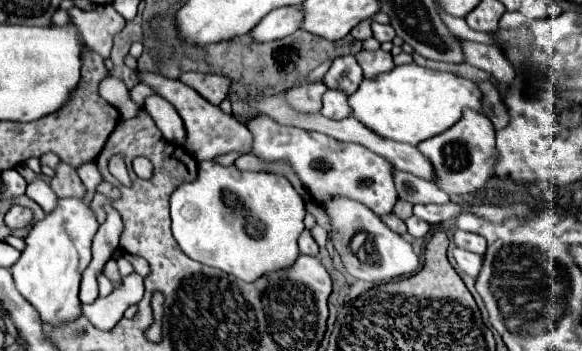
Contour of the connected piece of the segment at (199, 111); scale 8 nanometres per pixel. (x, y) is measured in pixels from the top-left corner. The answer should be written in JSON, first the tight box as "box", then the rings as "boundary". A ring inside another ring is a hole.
{"box":[137,72,253,162],"boundary":[[[137,72],[137,74],[141,78],[141,82],[149,84],[151,88],[155,88],[159,96],[163,96],[165,100],[169,100],[175,106],[175,110],[183,118],[185,132],[187,132],[183,148],[191,156],[195,156],[197,162],[215,160],[217,156],[231,154],[231,152],[251,154],[253,136],[243,124],[239,124],[233,118],[233,114],[223,114],[221,108],[215,108],[213,104],[207,104],[207,100],[203,100],[197,92],[191,92],[191,88],[187,88],[185,84],[179,84],[179,80],[169,80],[169,78],[163,78],[161,74],[153,74],[153,72]]]}

